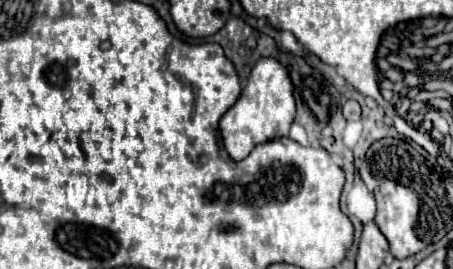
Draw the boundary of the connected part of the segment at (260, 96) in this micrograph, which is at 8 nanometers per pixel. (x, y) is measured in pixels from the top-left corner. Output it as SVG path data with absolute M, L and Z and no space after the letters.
M264 57L254 65L240 99L220 119L220 135L224 141L224 149L234 161L246 159L256 147L256 143L266 143L270 139L288 135L288 129L296 115L292 91L294 87L292 81L288 81L288 71L276 59Z

